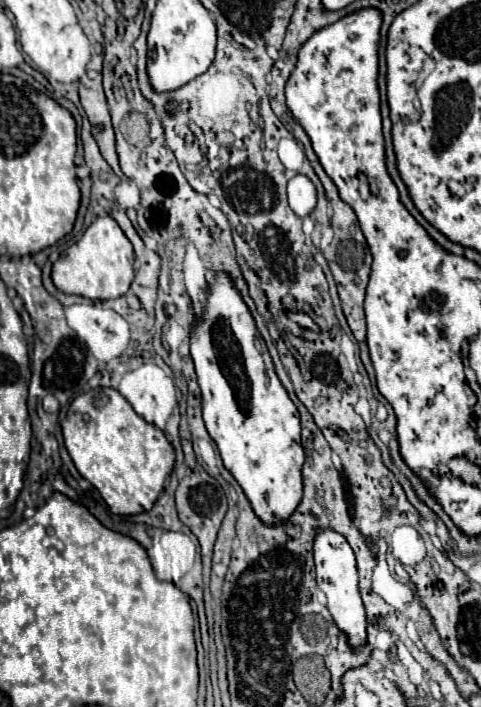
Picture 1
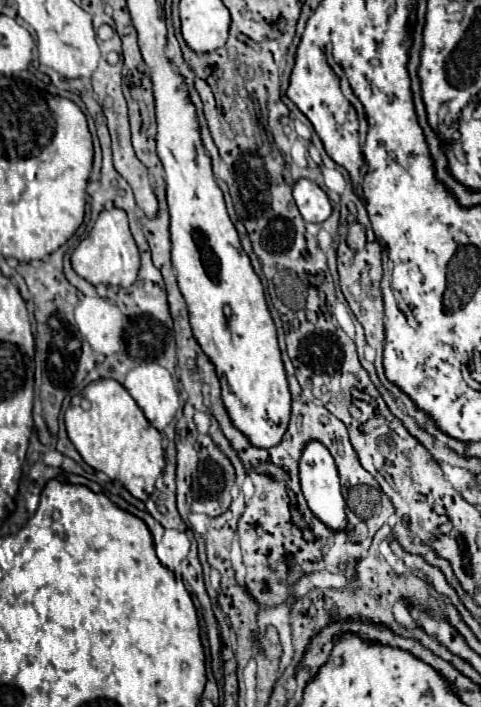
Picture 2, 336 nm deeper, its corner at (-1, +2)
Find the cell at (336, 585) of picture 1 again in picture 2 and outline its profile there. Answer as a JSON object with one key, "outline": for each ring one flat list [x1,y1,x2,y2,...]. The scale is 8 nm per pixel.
{"outline":[[308,443,302,451,300,459,300,483,302,483,302,493,306,497,306,503,310,511,314,513,316,519,320,519,332,533,346,531,348,521,346,521,346,501,340,493,340,481,338,481,338,471,334,465,334,459,330,457,328,449,322,443]]}

